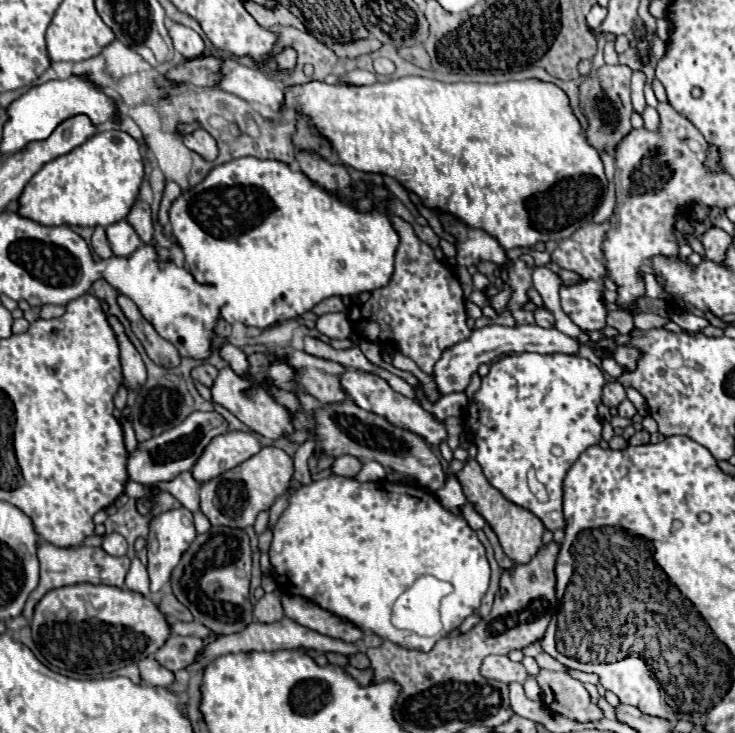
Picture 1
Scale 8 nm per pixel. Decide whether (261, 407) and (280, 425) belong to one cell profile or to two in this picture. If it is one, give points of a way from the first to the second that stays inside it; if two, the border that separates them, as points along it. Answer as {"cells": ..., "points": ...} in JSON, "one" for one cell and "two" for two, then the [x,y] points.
{"cells":"one","points":[[281,422]]}

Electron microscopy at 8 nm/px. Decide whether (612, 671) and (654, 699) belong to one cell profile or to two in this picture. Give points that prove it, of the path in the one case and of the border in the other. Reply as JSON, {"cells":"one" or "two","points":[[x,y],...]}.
{"cells":"one","points":[[638,684]]}

